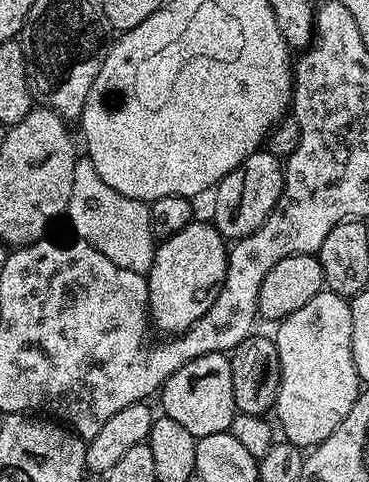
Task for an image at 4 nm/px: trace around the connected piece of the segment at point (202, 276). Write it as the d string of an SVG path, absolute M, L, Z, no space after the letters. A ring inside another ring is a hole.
M211 222L189 223L156 247L155 261L147 276L149 314L156 329L183 332L207 313L225 282L228 251L228 241Z

